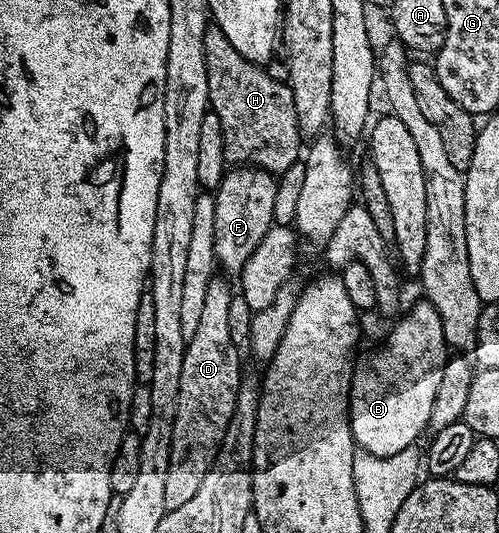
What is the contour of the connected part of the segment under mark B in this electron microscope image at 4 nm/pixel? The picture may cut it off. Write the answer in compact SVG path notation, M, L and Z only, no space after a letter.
M424 298L418 300L418 304L409 313L406 311L396 321L398 324L394 323L390 327L388 336L378 347L382 347L378 352L371 353L369 360L356 361L353 381L349 384L349 425L353 431L354 445L362 452L370 452L376 456L399 454L399 450L414 447L418 443L421 431L429 428L431 406L435 406L439 378L443 378L447 345L439 310L435 310L435 306Z

